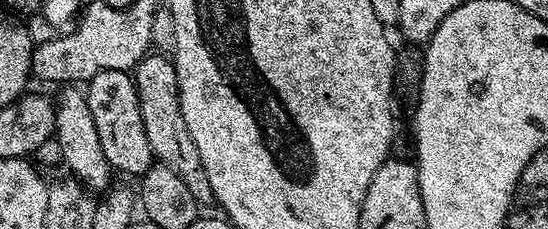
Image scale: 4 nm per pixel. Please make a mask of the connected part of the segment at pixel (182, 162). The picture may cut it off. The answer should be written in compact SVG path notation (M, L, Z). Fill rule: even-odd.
M149 52L136 65L134 71L138 104L142 108L142 124L146 127L146 140L150 140L155 161L174 168L178 176L190 192L194 192L194 200L201 204L213 201L210 180L206 180L206 172L202 168L202 156L198 156L198 147L194 145L194 136L190 136L190 128L186 128L186 120L182 120L182 104L178 88L178 72L176 63L167 54Z

